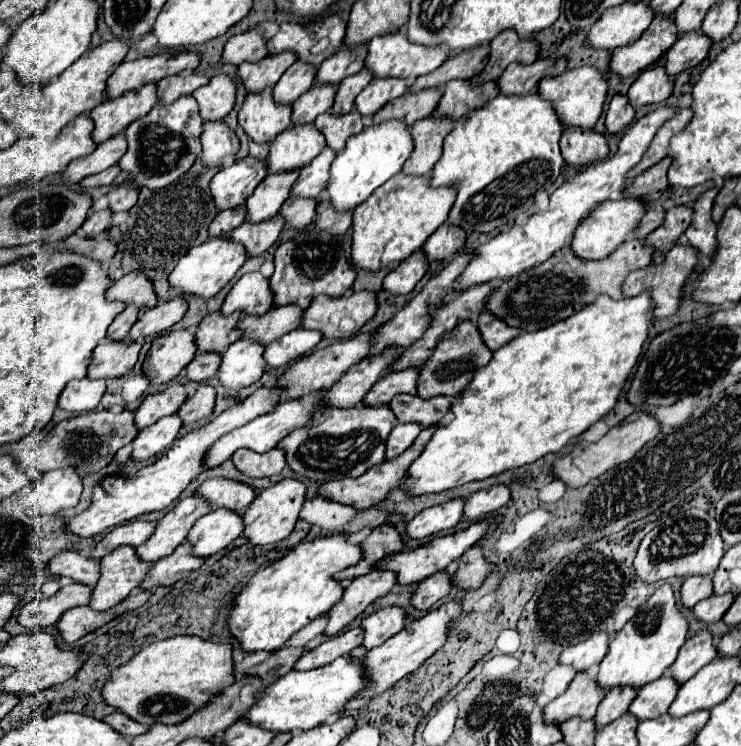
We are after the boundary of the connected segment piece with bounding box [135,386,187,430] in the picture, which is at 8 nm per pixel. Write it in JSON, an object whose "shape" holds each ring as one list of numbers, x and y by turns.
{"shape":[[169,386,169,388,157,390,157,394,149,394,135,412,137,430,143,430,155,424,163,416,175,414,185,402,185,398,187,398,187,392,183,386]]}

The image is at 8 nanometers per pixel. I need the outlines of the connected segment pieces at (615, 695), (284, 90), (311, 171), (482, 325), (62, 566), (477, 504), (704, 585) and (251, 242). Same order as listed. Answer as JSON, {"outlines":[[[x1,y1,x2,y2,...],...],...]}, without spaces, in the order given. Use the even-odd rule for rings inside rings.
{"outlines":[[[613,688,613,690,609,690,605,694,605,698,601,700,601,704,597,708,597,714,593,718,595,720,595,728,601,730,609,722,621,718,627,712,631,700,635,698,635,692,637,692,635,688]],[[295,62,281,80,273,86,273,100,281,106,291,106,303,92,307,92,315,82,317,68,305,62]],[[325,148,317,158,311,160,311,164,303,166,299,170,299,178,295,180,295,184,291,188,291,194,303,196,303,198,317,198,327,184,329,166,331,166,333,158,335,158,335,152]],[[481,312,477,326,481,330,481,336,483,336,487,348,493,352,499,350,503,344,509,344,515,336,521,334,519,328,511,328,511,326,503,324,503,320,493,316,491,312]],[[63,550,49,562,49,572,95,586,95,580,99,580,99,560,91,560,91,556,85,556,79,550]],[[497,484,487,490,479,490,467,498,463,520,475,520,493,510,499,510,509,502,509,498,511,498,511,490,507,484]],[[689,576,681,584,681,604,687,608,693,608,703,598,709,598,713,594,713,576]],[[279,214,259,224,245,222,231,232,231,240,243,244,243,248,247,248,247,256,259,256,267,252,271,244,277,242,277,236,283,226,285,226,285,220]]]}

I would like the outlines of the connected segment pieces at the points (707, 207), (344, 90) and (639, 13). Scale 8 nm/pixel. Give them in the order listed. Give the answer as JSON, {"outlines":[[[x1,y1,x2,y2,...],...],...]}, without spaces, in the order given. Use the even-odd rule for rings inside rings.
{"outlines":[[[711,188,697,198,697,202,693,204,695,210,693,222,685,232,691,246,697,246,697,250,709,258,715,256,715,248,717,248,717,224,711,218,711,206,715,196,717,196,717,188]],[[361,70,359,74,355,76,349,76,347,80,343,80,337,88,337,94,335,94,335,104,331,108,331,114,333,116,345,116,349,114,353,108,355,108,355,98,357,94,373,80,371,72,369,70]],[[625,2,609,8,593,24,587,34,587,46,595,50,609,50,633,44,647,30,653,20,653,12,647,2]]]}

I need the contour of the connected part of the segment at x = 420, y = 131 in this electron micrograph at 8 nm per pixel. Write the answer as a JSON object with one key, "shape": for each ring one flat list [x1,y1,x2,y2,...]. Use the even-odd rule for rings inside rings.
{"shape":[[431,116,415,122,411,128,413,152,401,172,409,176,427,176,433,164,439,160,443,138,451,132,451,128,451,120,433,120]]}

